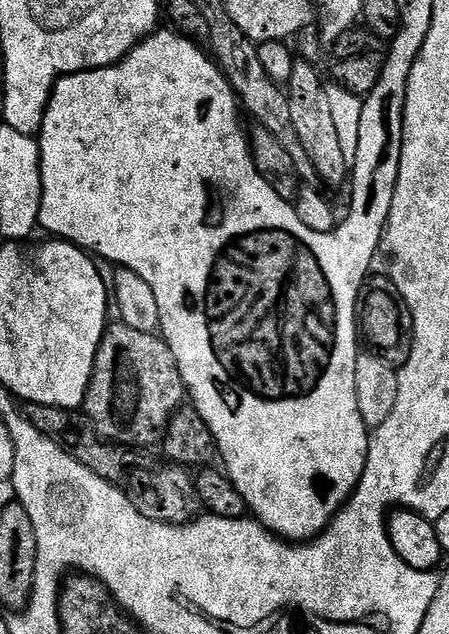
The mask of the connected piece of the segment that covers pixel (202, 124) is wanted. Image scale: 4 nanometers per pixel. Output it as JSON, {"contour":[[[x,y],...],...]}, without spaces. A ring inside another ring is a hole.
{"contour":[[[160,29],[149,35],[126,58],[119,59],[114,65],[80,71],[77,75],[64,75],[52,86],[52,96],[38,132],[42,173],[39,226],[45,227],[49,236],[73,243],[101,260],[109,259],[117,263],[117,268],[138,273],[138,277],[154,289],[160,318],[159,334],[174,353],[191,406],[196,408],[202,421],[206,421],[216,442],[219,462],[224,462],[223,470],[234,489],[242,493],[251,518],[281,539],[315,539],[331,525],[345,501],[356,492],[368,460],[370,429],[362,421],[362,413],[358,413],[358,393],[354,385],[354,365],[358,354],[356,303],[360,300],[364,280],[373,270],[372,258],[376,250],[381,250],[390,205],[394,205],[394,189],[398,185],[398,169],[402,165],[404,111],[390,109],[386,95],[374,93],[376,143],[362,141],[358,145],[356,163],[360,172],[352,187],[352,208],[348,211],[348,219],[341,218],[333,231],[314,233],[314,229],[306,229],[306,225],[298,221],[295,206],[277,193],[256,168],[249,132],[246,127],[244,131],[240,124],[242,108],[223,71],[209,58],[201,44],[175,29],[167,30]]]}

